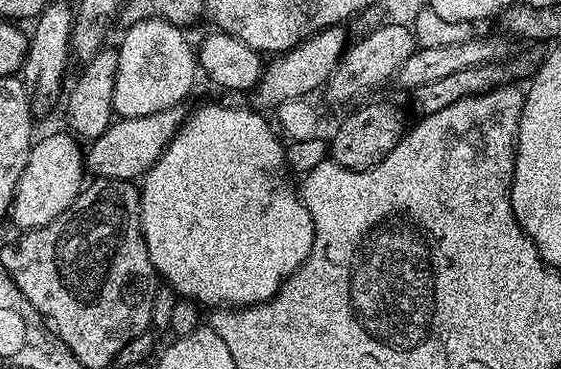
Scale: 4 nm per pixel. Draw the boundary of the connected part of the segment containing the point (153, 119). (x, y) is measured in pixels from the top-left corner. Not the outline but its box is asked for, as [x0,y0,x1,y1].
[86,107,184,181]

